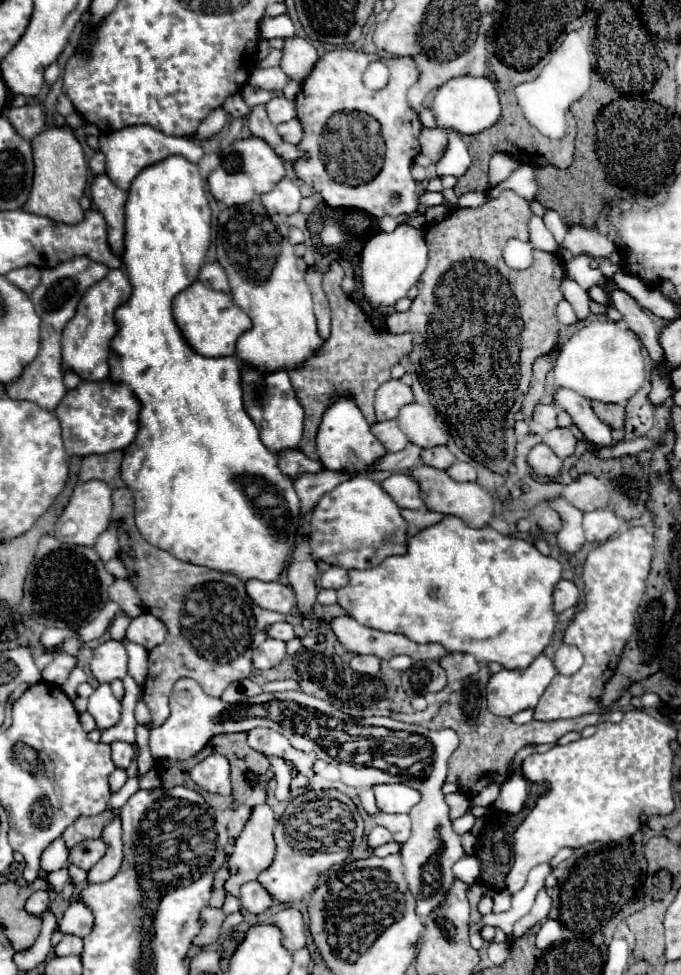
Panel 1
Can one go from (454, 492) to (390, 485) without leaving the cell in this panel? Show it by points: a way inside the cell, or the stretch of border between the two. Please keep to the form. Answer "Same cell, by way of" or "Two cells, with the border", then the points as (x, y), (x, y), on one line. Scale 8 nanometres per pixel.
Two cells, with the border (405, 472), (405, 474), (408, 475), (408, 477), (411, 477), (414, 481), (418, 482), (420, 497), (424, 502), (425, 508)

